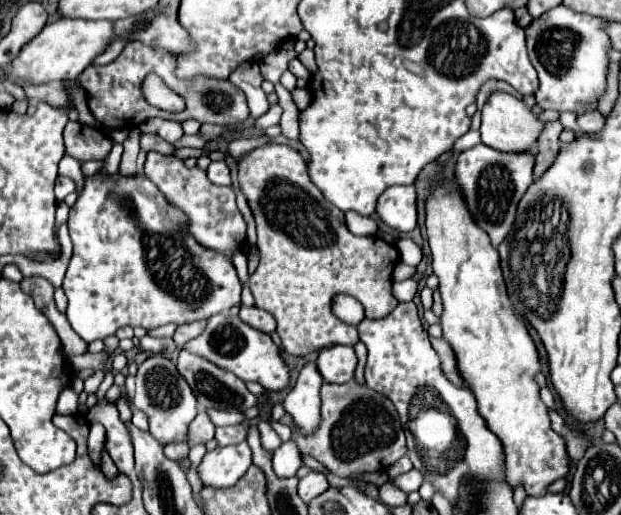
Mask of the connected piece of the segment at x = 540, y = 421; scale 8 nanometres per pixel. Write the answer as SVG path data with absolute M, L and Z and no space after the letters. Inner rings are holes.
M440 185L434 187L426 201L426 231L432 249L432 267L440 279L438 291L444 305L440 317L442 335L454 349L458 373L472 391L478 403L480 417L484 417L486 427L502 441L506 483L512 489L518 485L524 487L524 491L532 497L544 495L550 483L570 473L570 457L566 453L564 439L552 431L548 409L540 399L540 387L536 383L536 375L542 369L540 355L526 323L514 313L502 279L498 251L496 247L492 247L488 235L484 235L484 231L480 231L476 223L472 223L472 215L468 215L464 203L460 203L460 195L456 195L456 191L452 189L442 189Z

